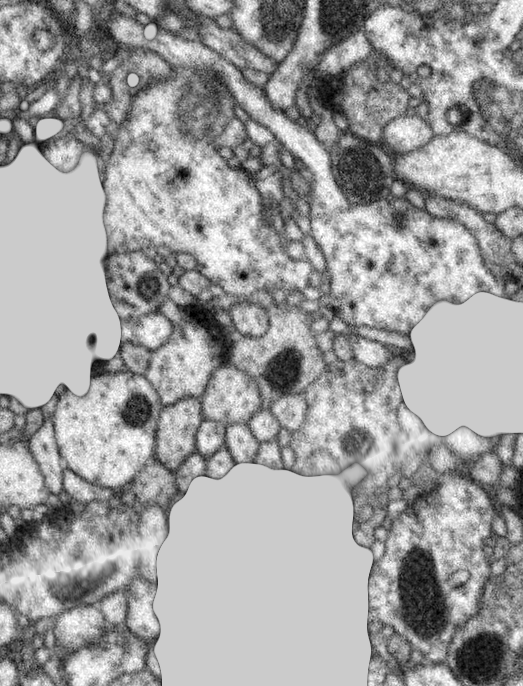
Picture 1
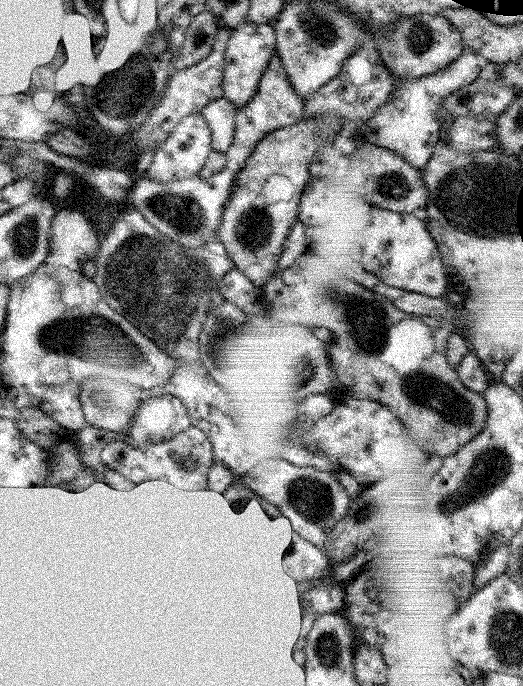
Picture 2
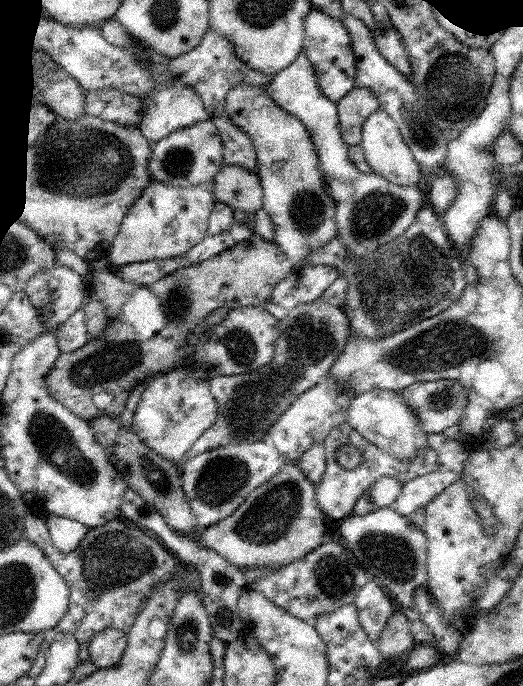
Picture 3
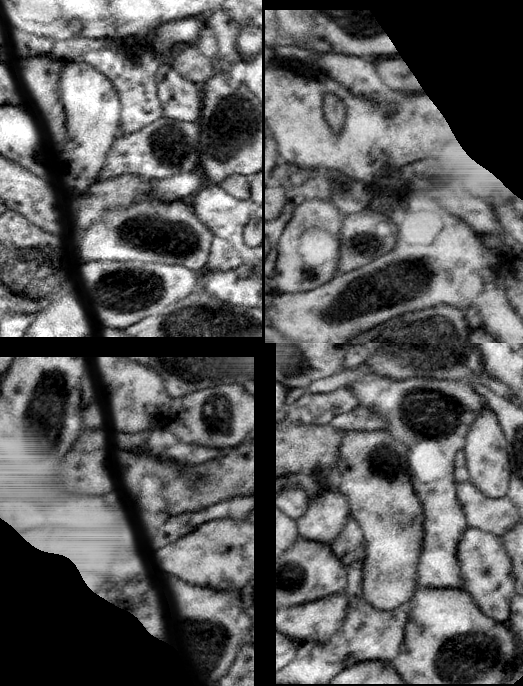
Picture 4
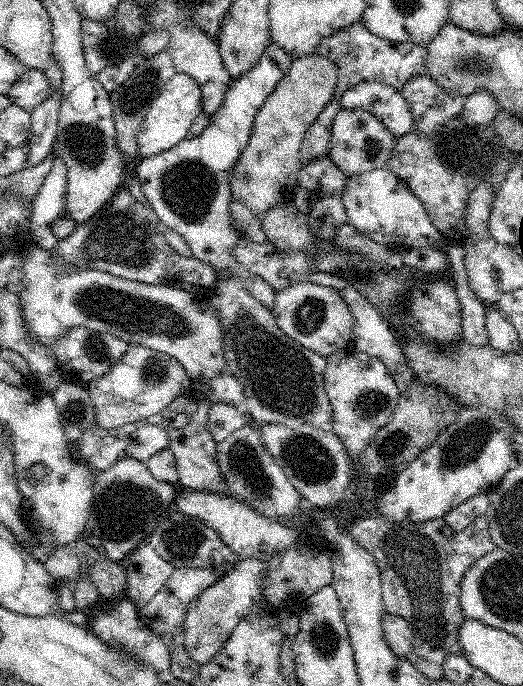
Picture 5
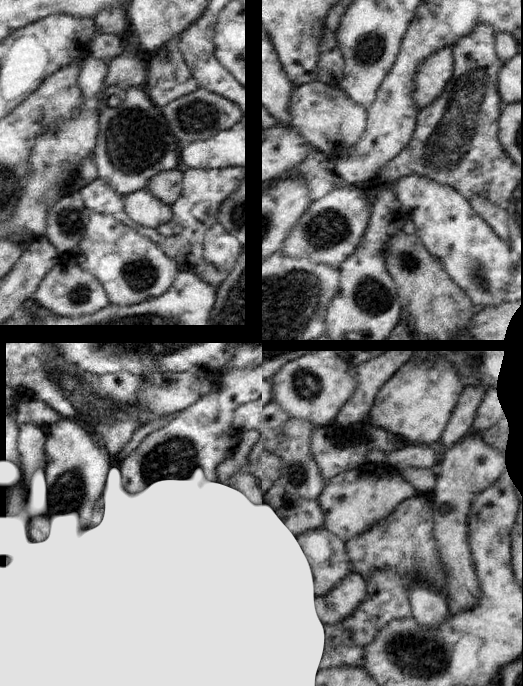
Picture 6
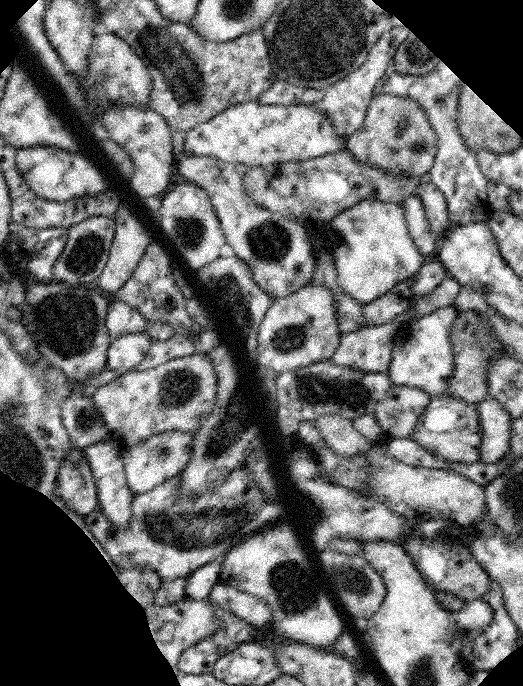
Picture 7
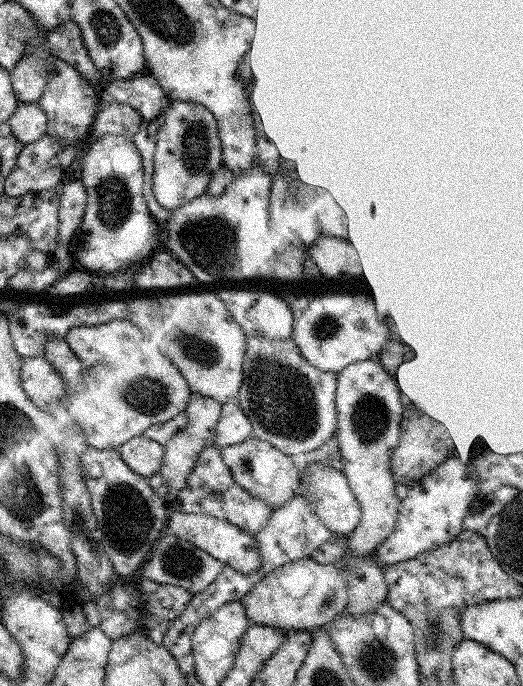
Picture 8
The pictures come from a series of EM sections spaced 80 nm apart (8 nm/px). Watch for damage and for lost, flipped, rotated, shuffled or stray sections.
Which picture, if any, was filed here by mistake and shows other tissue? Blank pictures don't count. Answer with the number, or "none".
1

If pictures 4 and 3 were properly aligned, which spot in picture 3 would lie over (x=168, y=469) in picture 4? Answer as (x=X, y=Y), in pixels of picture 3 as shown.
(x=173, y=325)

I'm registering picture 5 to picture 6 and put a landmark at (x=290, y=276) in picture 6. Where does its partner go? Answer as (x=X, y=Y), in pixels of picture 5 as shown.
(x=281, y=410)

